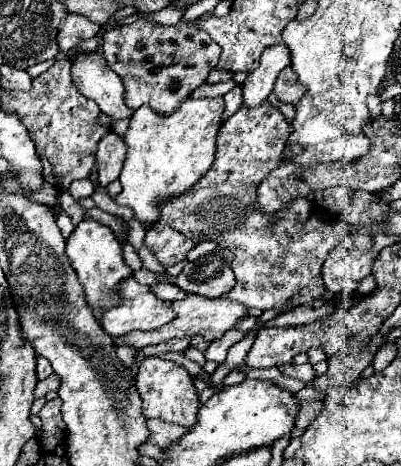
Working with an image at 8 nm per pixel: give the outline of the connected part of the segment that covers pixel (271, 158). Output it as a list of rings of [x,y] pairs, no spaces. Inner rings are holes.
[[[264,102],[264,106],[258,106],[258,108],[240,106],[240,110],[232,114],[218,132],[216,160],[210,166],[210,170],[188,190],[188,194],[184,192],[178,198],[170,198],[162,202],[160,206],[158,222],[172,226],[174,230],[178,230],[190,240],[198,240],[198,242],[210,240],[210,242],[216,242],[218,246],[226,246],[234,250],[232,268],[236,274],[236,286],[226,294],[226,298],[240,302],[248,308],[284,312],[296,306],[308,306],[314,300],[318,300],[326,290],[320,268],[334,246],[342,244],[344,238],[352,238],[352,242],[346,242],[350,250],[370,248],[370,236],[364,224],[348,224],[346,220],[340,220],[340,218],[326,220],[326,214],[308,198],[300,196],[274,214],[262,214],[256,208],[256,188],[270,170],[280,166],[280,158],[282,158],[282,150],[288,134],[290,134],[290,128],[286,118],[268,102]]]

